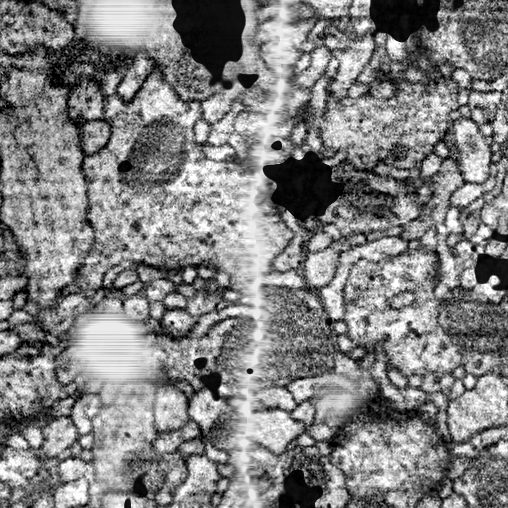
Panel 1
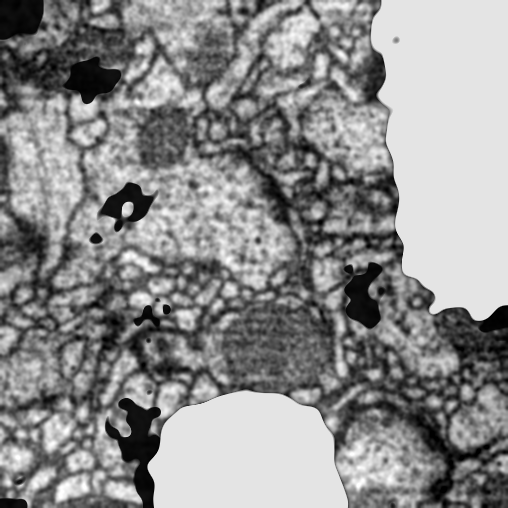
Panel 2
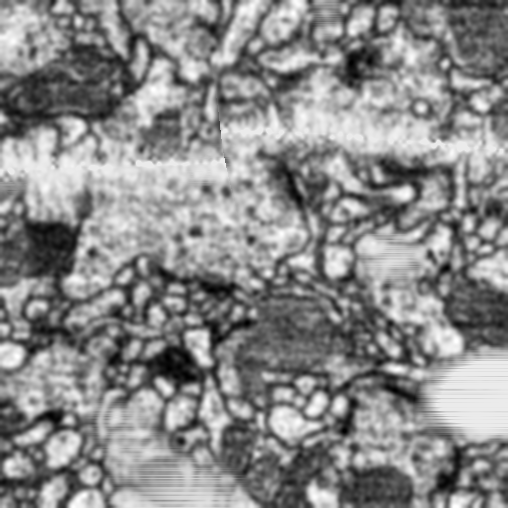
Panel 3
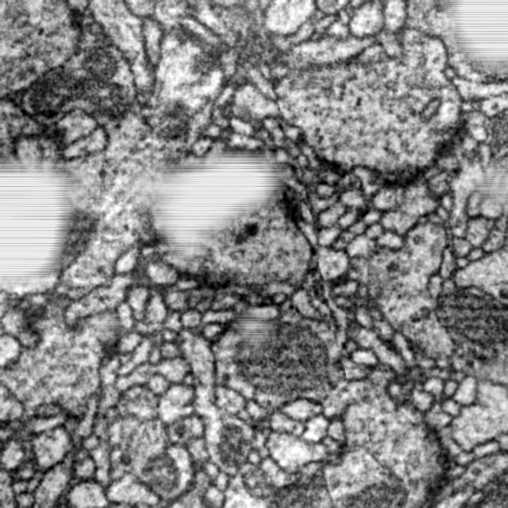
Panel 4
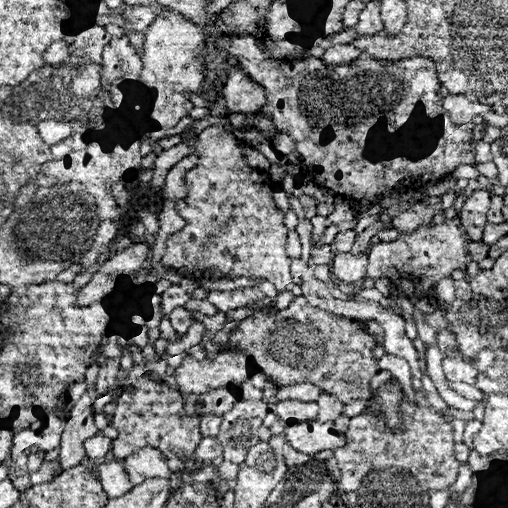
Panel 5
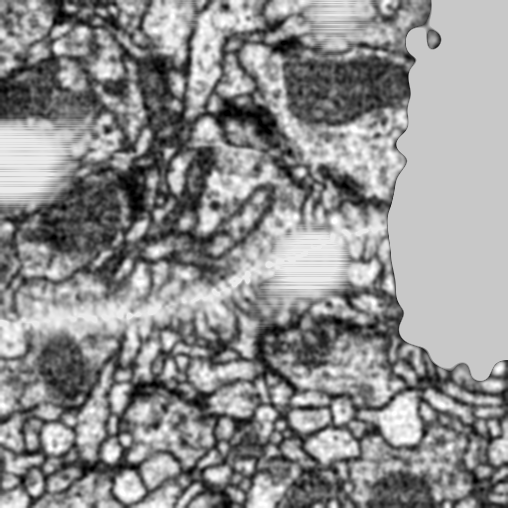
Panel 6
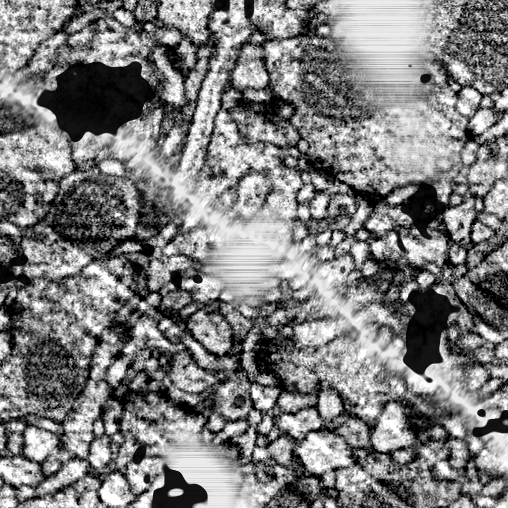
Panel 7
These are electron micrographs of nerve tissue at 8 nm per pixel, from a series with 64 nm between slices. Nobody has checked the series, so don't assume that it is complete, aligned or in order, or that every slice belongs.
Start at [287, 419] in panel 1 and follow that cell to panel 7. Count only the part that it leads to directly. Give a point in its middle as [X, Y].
[319, 451]

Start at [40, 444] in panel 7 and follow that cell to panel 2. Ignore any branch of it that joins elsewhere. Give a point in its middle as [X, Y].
[58, 429]

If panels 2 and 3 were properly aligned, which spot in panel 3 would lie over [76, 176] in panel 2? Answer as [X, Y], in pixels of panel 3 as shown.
[85, 188]

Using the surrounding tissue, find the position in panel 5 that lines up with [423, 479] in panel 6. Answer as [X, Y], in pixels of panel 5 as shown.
[412, 471]

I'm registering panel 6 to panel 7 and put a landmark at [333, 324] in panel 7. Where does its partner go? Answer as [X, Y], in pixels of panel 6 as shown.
[345, 322]

